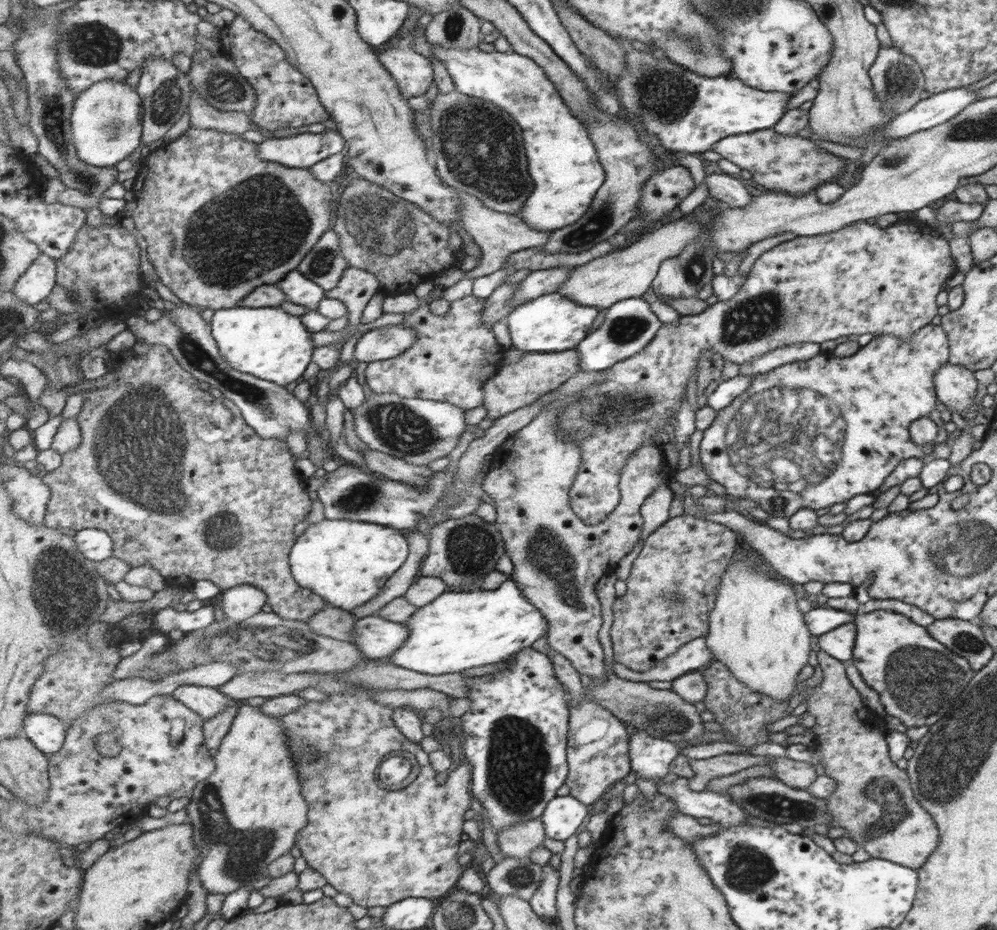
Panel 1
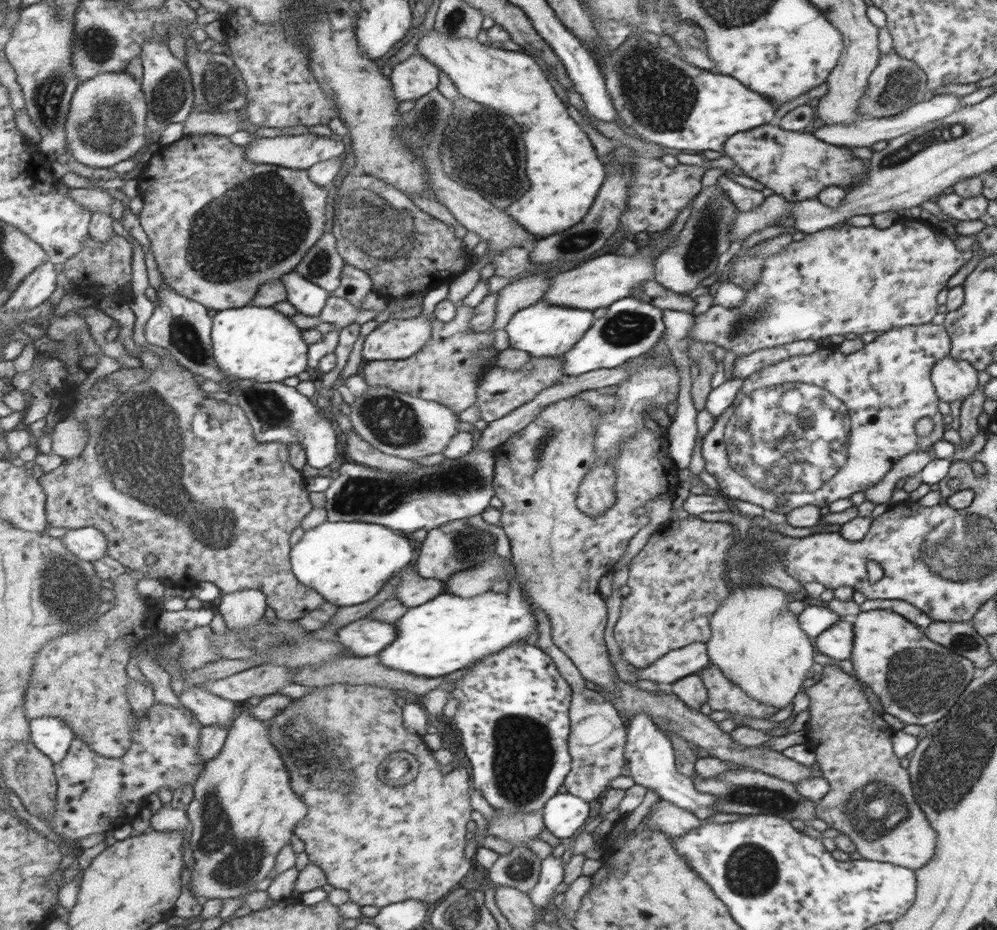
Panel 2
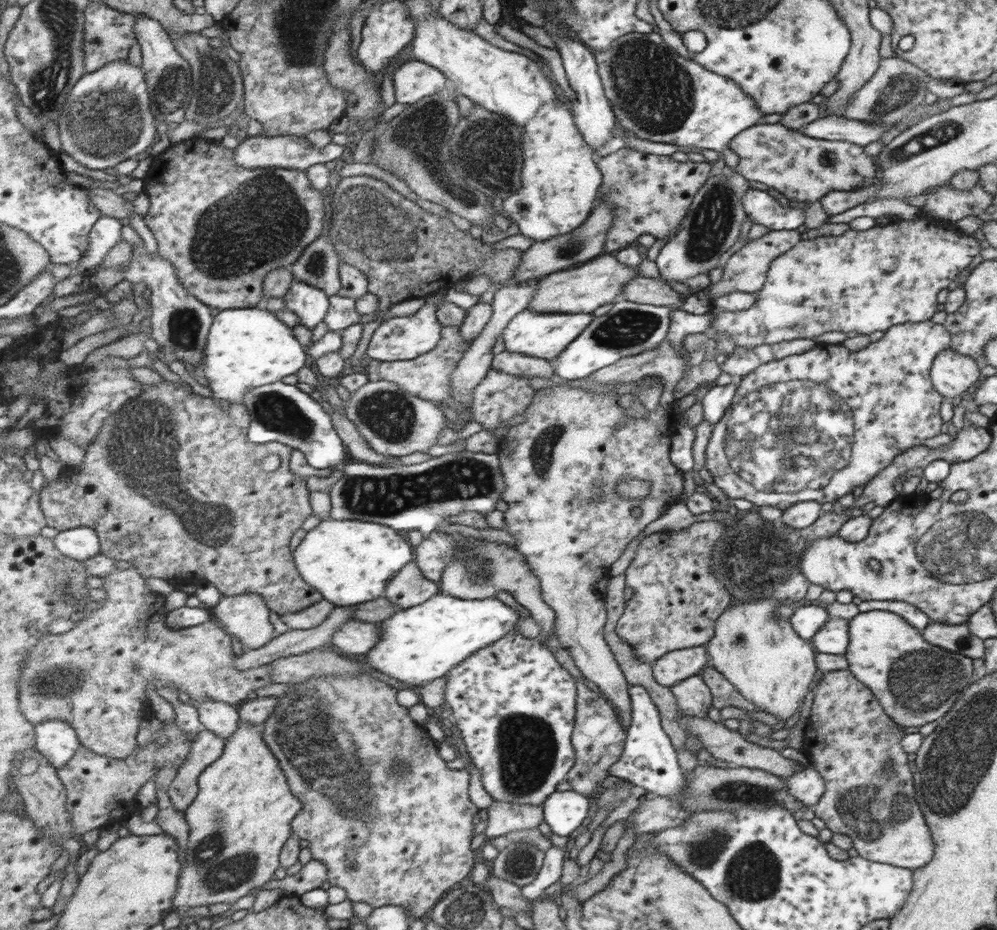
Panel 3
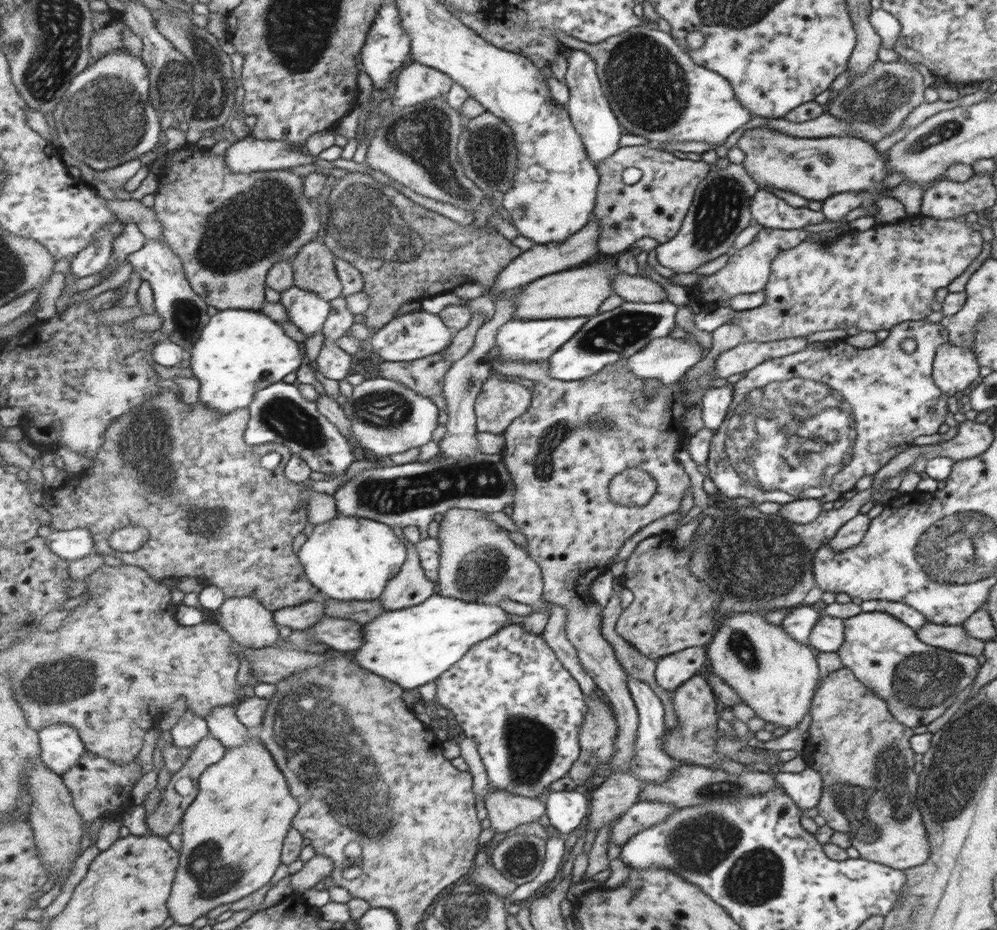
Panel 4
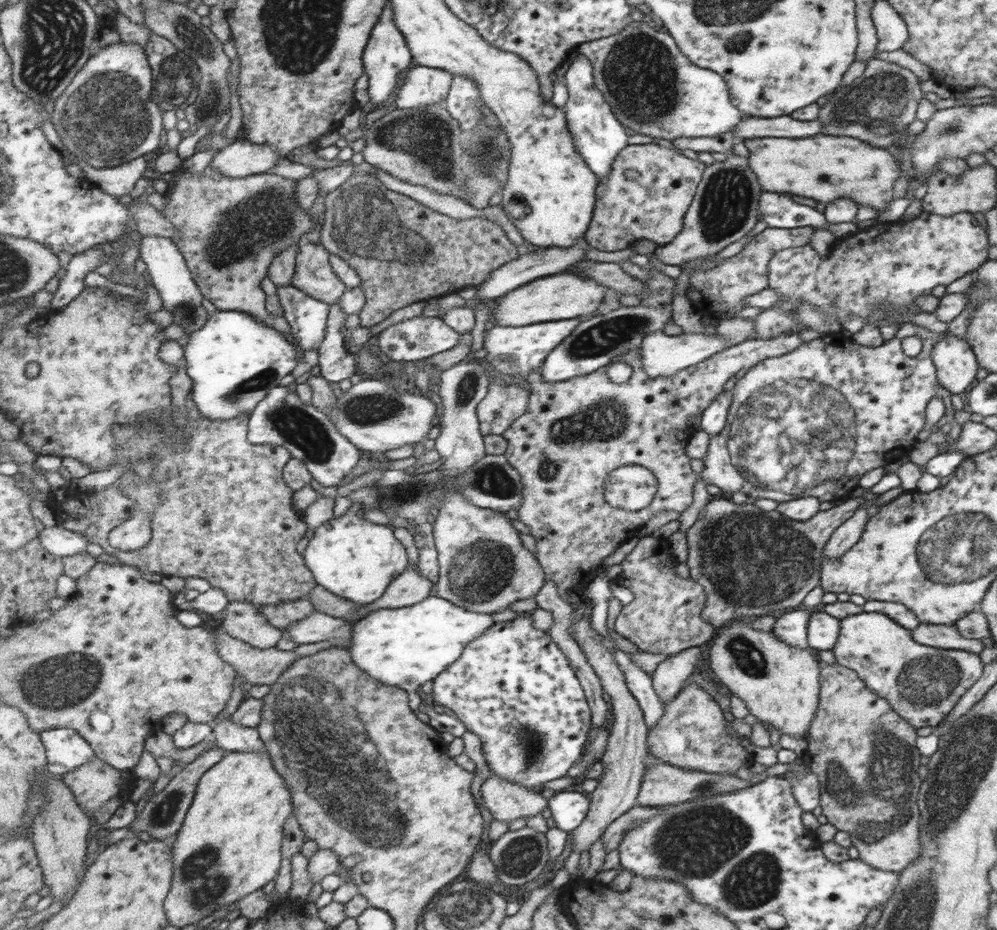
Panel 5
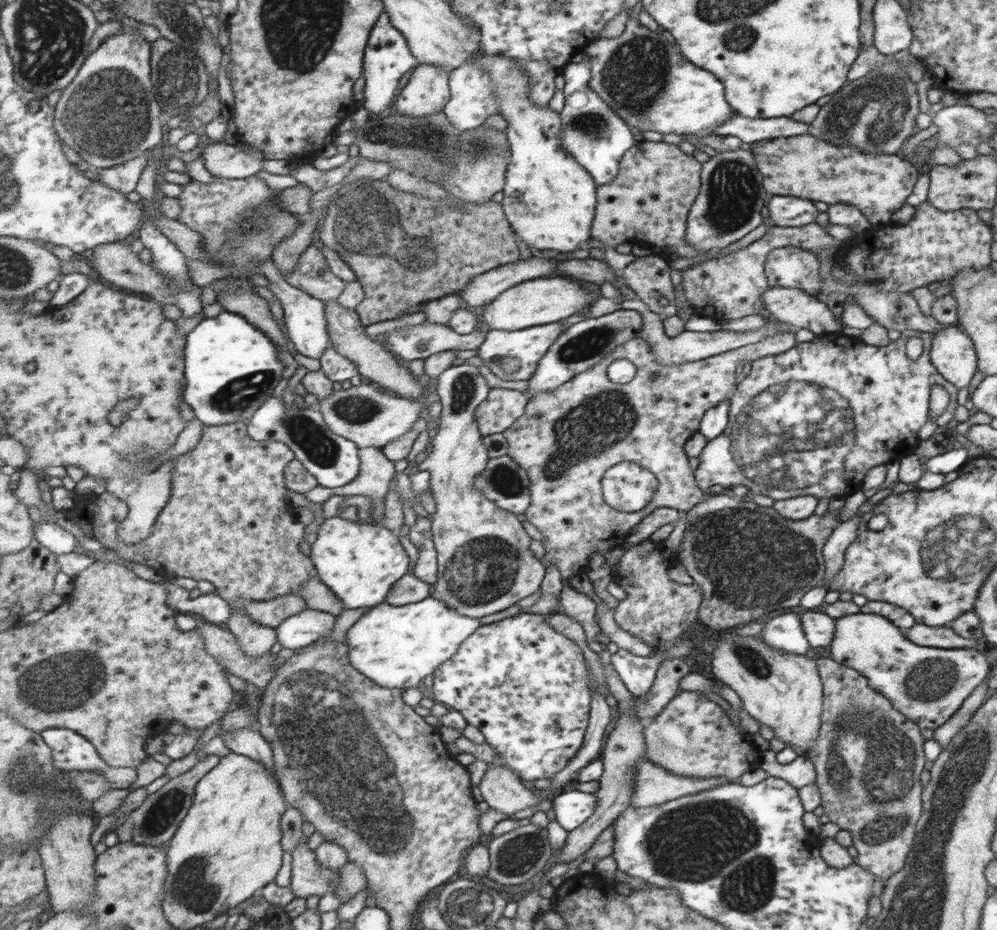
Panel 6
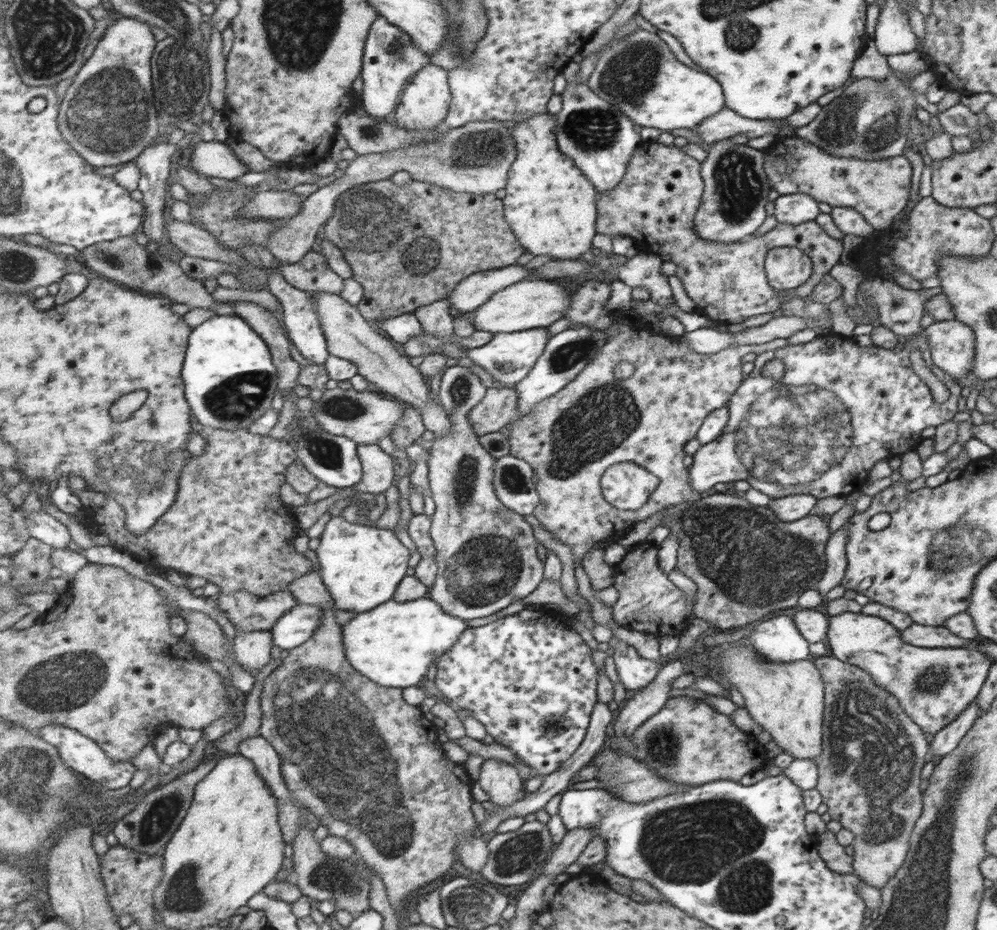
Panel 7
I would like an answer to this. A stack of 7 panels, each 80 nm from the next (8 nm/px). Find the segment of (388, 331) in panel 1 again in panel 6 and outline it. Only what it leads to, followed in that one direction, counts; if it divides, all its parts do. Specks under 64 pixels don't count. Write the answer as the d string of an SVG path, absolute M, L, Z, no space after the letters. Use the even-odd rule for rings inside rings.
M425 321L416 326L397 329L387 334L387 348L402 360L419 360L446 350L475 350L486 339L487 332L461 335L450 326Z

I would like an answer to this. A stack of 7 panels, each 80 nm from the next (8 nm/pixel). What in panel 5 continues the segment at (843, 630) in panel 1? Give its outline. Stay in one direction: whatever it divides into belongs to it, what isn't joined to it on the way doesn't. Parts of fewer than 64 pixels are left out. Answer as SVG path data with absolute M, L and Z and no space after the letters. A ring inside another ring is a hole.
M824 612L810 614L809 631L806 633L806 641L810 643L809 648L819 650L832 650L837 644L838 633L841 632L841 622Z

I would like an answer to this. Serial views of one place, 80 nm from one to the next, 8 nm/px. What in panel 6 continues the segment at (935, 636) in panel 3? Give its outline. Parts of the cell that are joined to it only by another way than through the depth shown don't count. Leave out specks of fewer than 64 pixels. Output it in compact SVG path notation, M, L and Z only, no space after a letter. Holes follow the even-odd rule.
M914 623L913 626L903 630L903 632L912 643L917 643L919 646L943 649L974 649L977 646L977 640L963 638L949 625L934 627Z

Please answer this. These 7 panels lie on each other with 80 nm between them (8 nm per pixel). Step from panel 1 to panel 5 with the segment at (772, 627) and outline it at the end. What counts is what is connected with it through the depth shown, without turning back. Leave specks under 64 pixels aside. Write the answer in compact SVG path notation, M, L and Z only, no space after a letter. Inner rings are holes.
M741 618L741 620L731 621L730 624L723 625L716 630L710 639L709 645L709 668L719 680L722 686L727 686L727 691L743 701L749 715L758 718L766 726L772 726L781 735L807 739L809 724L815 716L817 702L819 702L819 668L815 658L807 652L807 648L802 649L796 646L789 646L786 642L779 640L770 631L757 631L749 626L752 619Z

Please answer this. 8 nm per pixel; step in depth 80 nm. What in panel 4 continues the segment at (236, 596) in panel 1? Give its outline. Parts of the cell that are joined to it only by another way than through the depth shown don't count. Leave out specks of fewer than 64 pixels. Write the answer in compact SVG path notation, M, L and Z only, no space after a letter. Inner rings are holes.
M252 596L228 598L214 612L213 619L243 647L273 647L280 639L274 611Z

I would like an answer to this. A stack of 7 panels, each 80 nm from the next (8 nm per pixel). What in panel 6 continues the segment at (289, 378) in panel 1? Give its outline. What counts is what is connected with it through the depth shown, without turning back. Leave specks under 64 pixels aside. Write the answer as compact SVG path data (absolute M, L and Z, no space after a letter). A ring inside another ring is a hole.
M229 311L206 318L190 332L185 358L187 385L183 399L191 406L196 418L207 427L232 425L239 421L249 422L257 409L273 396L277 384L283 380L286 372L286 364L280 359L280 346L243 315Z

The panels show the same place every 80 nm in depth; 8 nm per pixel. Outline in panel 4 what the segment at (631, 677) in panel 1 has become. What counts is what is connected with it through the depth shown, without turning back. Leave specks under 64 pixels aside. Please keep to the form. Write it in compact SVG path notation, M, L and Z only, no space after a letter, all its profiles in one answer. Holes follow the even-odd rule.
M690 647L660 657L654 669L655 684L663 692L672 693L681 683L692 678L705 660L706 652L702 647Z

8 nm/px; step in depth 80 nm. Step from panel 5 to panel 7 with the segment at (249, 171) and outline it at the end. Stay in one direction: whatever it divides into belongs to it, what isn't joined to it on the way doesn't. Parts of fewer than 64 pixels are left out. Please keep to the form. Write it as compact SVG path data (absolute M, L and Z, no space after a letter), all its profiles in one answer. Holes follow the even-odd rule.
M201 141L193 147L191 161L187 164L192 170L210 178L235 181L249 172L249 166L223 141Z

